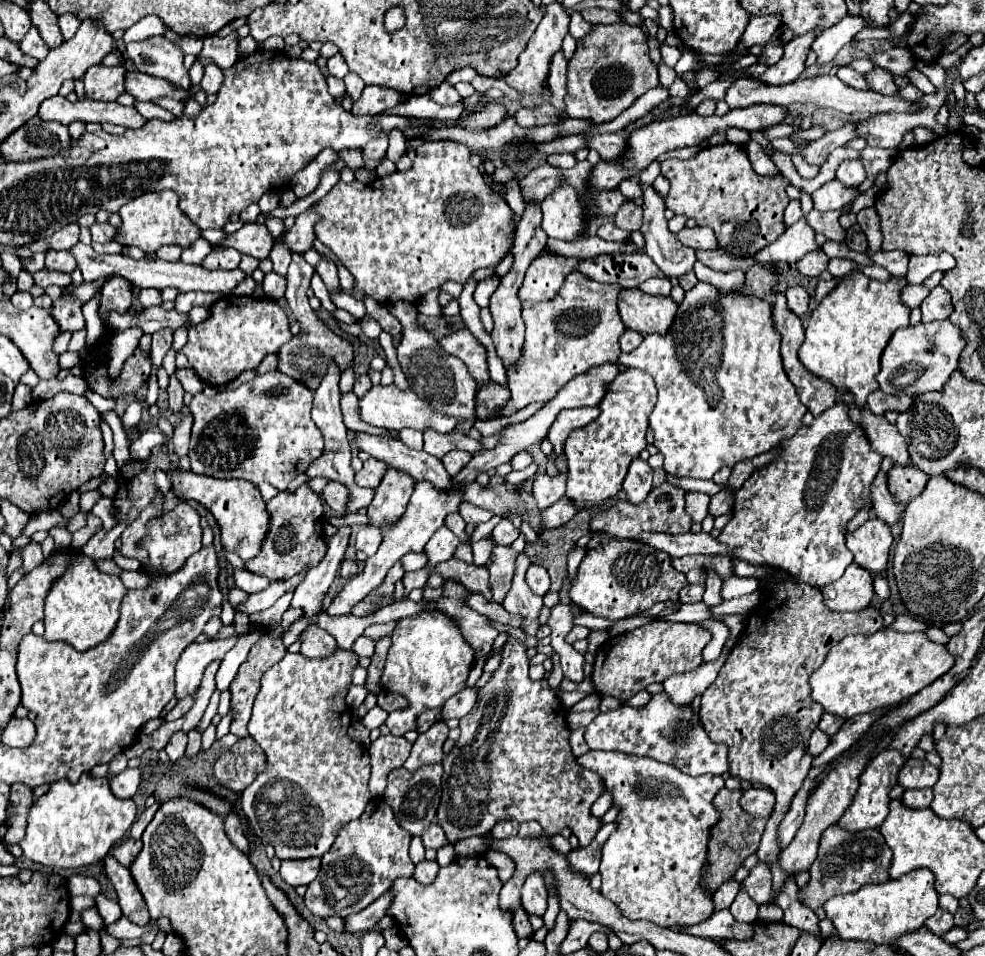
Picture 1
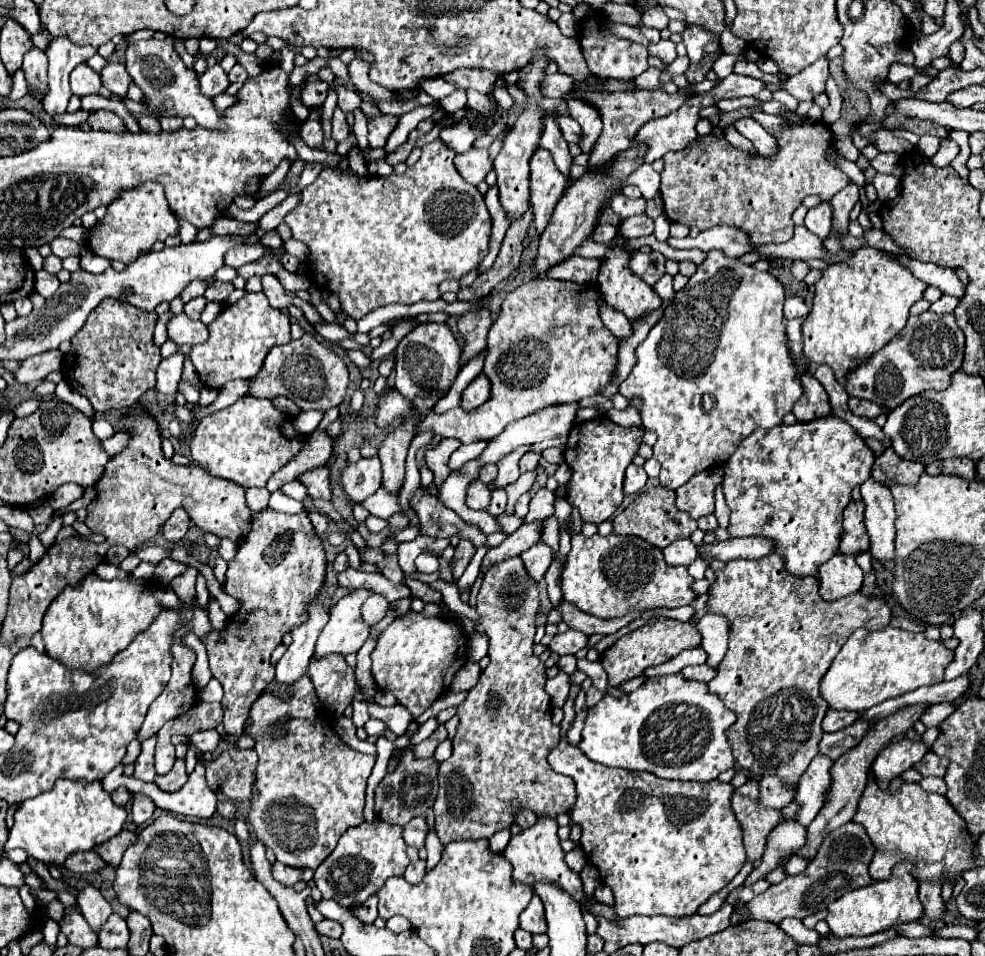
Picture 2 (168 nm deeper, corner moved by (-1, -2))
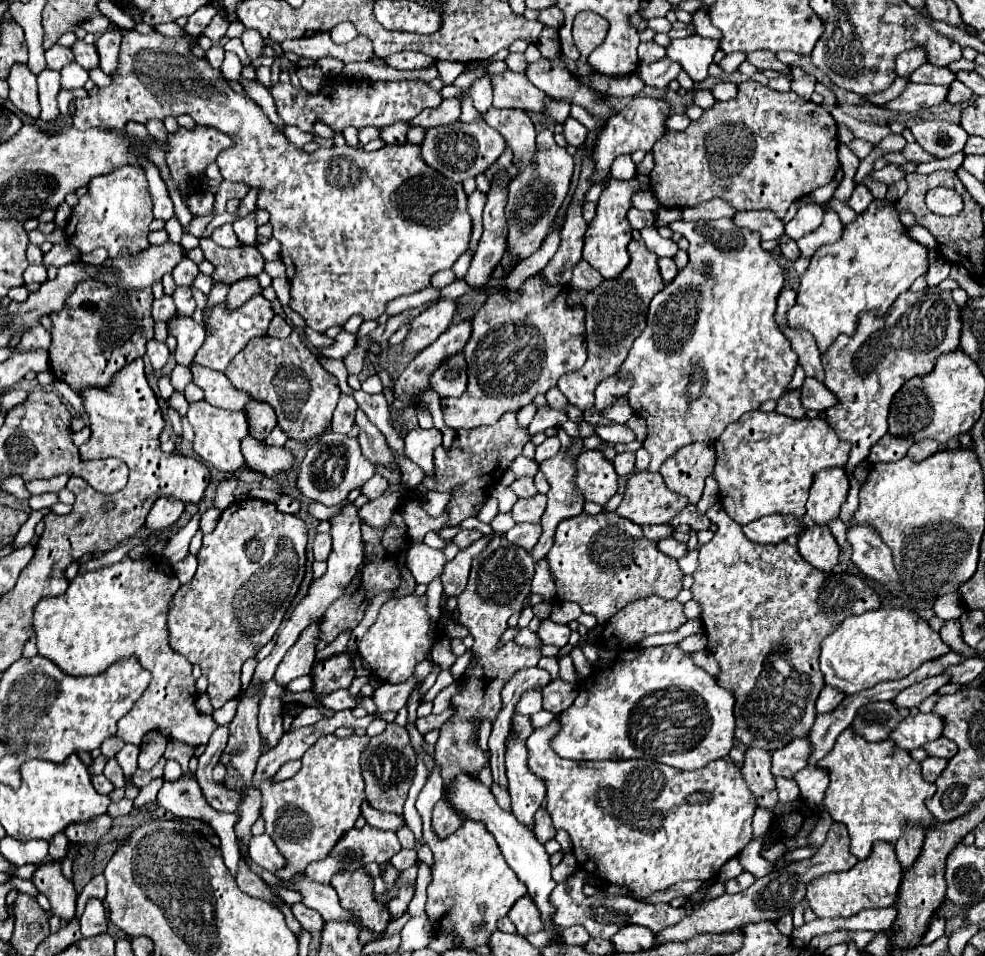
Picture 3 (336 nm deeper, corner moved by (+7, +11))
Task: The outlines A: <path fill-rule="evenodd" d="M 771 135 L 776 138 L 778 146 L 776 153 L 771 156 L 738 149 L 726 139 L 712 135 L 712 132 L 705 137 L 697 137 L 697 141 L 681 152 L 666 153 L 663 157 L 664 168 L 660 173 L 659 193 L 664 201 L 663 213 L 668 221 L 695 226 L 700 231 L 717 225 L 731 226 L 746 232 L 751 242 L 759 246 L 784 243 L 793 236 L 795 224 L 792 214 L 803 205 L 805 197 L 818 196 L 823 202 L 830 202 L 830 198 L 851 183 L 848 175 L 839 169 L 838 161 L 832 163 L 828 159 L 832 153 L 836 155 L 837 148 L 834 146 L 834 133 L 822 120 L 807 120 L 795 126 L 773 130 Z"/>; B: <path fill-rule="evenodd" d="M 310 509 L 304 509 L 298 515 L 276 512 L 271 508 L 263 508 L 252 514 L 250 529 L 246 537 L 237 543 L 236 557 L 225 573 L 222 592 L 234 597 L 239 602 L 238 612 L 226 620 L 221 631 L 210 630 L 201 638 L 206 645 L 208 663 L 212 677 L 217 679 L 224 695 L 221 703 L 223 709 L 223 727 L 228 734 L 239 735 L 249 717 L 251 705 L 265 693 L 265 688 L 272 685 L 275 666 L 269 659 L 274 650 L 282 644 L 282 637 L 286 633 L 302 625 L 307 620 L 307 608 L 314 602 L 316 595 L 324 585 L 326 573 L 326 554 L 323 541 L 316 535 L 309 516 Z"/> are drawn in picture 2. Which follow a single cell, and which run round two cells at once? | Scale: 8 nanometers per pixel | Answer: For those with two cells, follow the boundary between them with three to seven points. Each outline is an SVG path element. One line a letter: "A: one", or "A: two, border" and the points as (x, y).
A: one
B: one

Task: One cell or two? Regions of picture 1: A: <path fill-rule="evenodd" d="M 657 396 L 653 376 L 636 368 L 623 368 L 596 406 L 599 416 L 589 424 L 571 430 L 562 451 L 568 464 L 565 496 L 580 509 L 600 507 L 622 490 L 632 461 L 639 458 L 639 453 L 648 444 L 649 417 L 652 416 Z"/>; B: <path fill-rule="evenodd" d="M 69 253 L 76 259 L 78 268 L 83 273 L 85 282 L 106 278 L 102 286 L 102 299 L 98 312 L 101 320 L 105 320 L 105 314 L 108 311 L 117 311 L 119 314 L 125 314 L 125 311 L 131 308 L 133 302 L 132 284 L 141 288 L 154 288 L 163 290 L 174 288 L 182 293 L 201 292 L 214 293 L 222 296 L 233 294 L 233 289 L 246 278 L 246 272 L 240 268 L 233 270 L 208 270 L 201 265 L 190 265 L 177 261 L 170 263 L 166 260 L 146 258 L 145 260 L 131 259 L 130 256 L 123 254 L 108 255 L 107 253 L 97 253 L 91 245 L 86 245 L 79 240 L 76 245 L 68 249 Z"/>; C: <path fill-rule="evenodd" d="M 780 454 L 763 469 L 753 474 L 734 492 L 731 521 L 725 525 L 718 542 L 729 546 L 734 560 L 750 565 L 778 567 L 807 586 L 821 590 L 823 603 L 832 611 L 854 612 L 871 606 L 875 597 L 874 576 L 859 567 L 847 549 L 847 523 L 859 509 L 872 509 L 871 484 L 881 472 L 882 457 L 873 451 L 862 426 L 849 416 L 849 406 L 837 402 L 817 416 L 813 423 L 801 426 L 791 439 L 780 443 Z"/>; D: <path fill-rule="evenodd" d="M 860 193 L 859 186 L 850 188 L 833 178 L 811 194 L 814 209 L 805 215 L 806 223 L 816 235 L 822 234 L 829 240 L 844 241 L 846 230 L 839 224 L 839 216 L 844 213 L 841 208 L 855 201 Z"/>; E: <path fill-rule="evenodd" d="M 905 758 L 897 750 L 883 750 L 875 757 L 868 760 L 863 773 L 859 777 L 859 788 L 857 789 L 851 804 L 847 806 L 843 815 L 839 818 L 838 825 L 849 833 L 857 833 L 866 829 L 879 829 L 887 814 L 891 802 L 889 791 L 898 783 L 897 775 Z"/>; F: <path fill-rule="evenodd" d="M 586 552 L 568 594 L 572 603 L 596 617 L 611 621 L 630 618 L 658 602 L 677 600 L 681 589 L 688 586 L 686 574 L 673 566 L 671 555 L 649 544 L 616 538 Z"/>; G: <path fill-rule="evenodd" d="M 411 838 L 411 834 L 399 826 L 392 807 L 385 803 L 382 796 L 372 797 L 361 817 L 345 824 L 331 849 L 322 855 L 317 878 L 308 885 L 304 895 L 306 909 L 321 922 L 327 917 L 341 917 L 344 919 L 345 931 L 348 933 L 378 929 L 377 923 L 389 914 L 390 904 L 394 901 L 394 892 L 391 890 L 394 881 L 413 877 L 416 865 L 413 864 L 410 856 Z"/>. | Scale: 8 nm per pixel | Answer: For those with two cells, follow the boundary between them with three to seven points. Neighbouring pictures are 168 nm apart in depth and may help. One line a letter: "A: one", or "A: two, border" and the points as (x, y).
A: one
B: two, border (105, 277), (112, 273), (120, 275), (132, 283)
C: two, border (851, 562), (844, 569), (840, 577), (828, 582), (820, 589)
D: two, border (814, 208), (821, 211), (834, 208), (840, 209)
E: one
F: one
G: two, border (390, 890), (385, 891), (363, 909), (350, 914), (344, 920)

